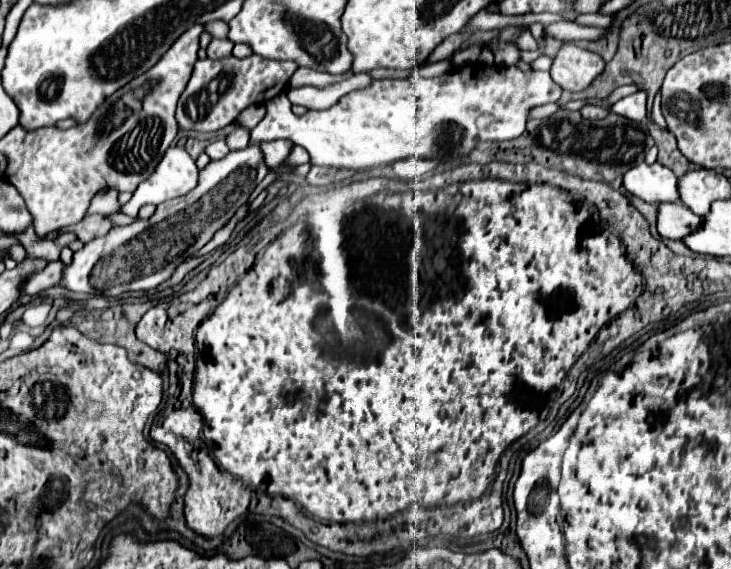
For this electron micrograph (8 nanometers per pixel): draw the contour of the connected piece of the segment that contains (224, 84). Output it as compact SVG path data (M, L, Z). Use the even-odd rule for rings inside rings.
M233 55L225 59L199 59L193 67L193 75L179 97L177 103L177 123L181 129L193 129L201 133L219 131L231 123L235 123L237 115L255 103L267 103L279 93L287 91L287 83L293 73L299 69L293 61L273 61L259 55L249 55L245 59L237 59ZM215 79L215 97L197 97L207 85Z

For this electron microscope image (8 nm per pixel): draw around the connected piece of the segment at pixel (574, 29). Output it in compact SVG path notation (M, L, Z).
M563 21L563 23L553 23L545 27L545 35L553 35L555 39L563 39L563 41L579 41L579 39L599 39L599 35L603 35L605 29L595 29L595 27L581 27L573 21Z

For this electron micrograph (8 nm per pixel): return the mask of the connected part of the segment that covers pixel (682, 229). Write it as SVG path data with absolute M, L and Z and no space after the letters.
M661 203L659 205L659 217L657 217L657 229L659 235L665 239L683 239L701 223L699 215L693 215L685 205L681 203Z

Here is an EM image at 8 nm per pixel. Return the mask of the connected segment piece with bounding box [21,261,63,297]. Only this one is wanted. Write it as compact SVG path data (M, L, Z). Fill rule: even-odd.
M57 261L57 263L47 263L43 269L39 269L35 273L29 273L25 277L25 281L21 283L21 295L35 297L49 287L59 285L61 271L63 271L63 265L61 265L61 261Z

